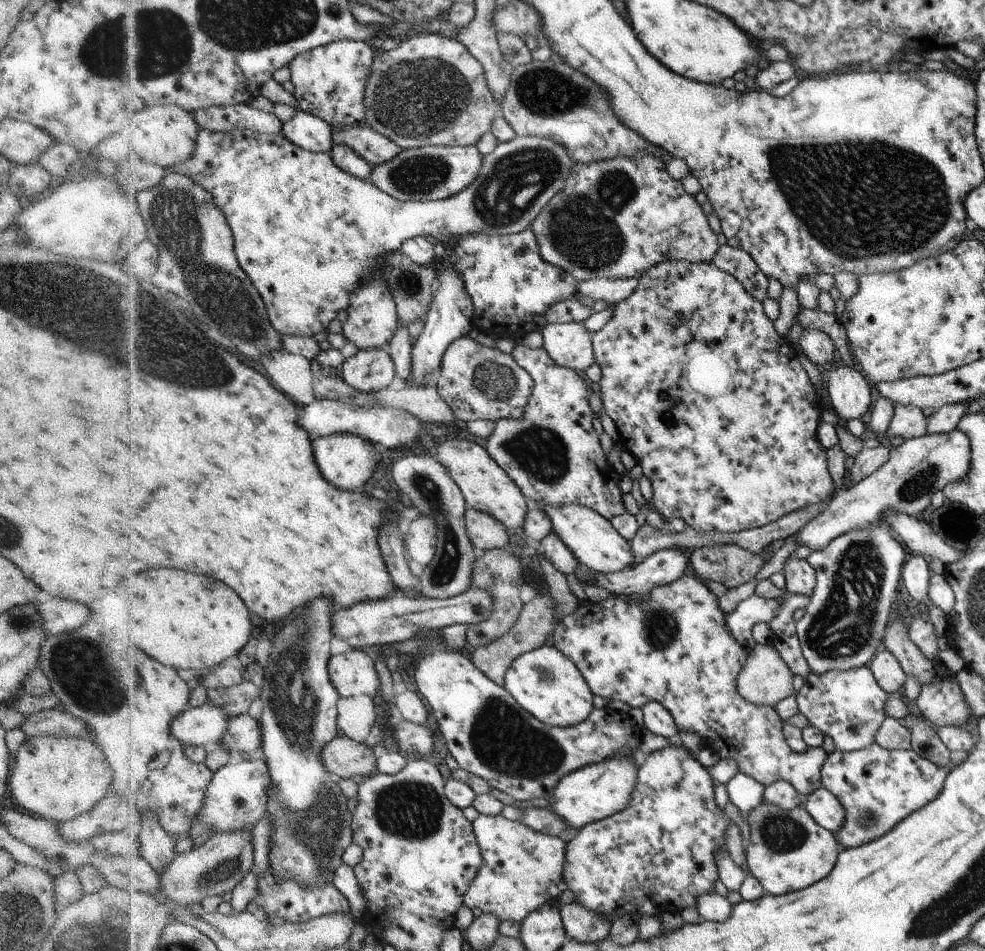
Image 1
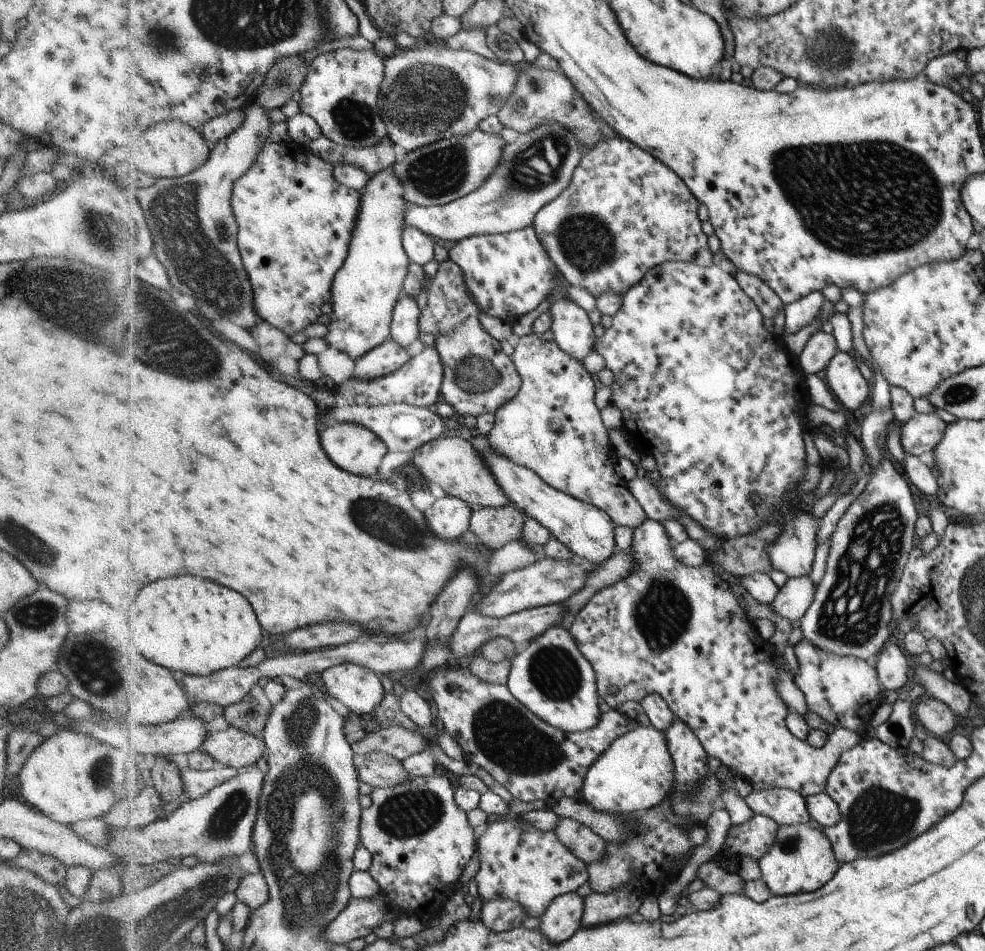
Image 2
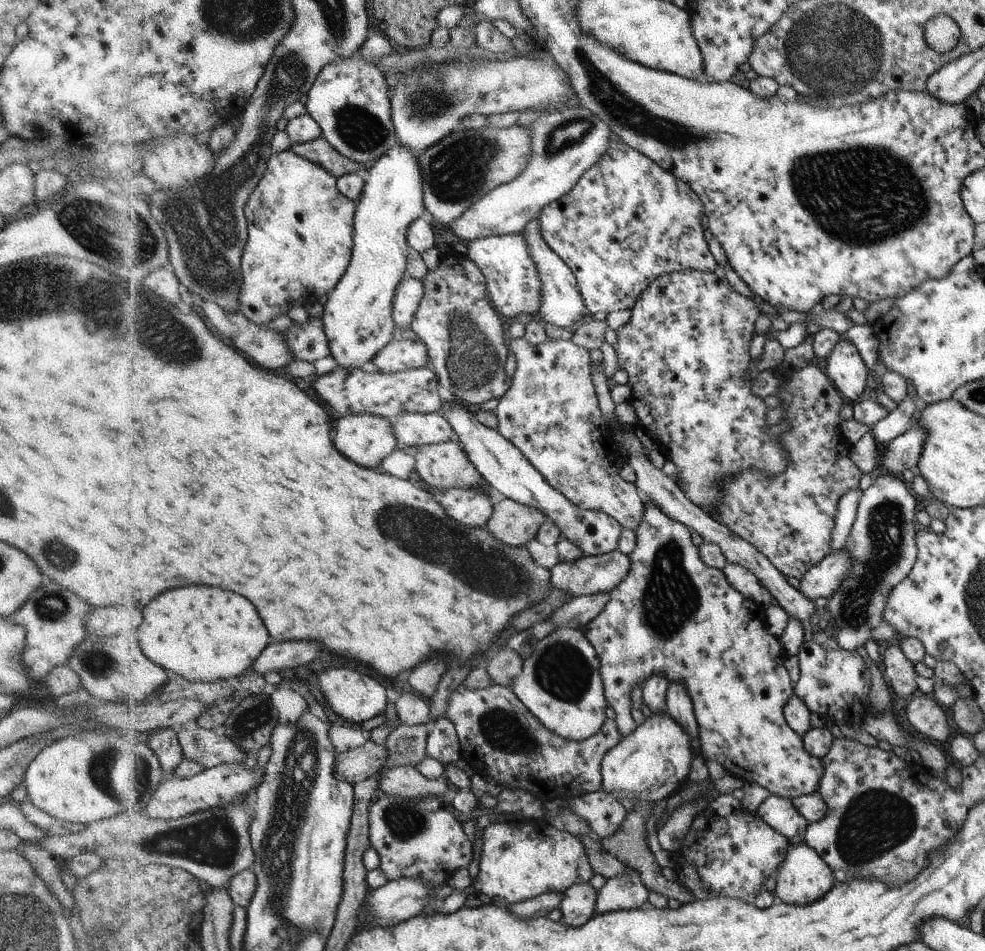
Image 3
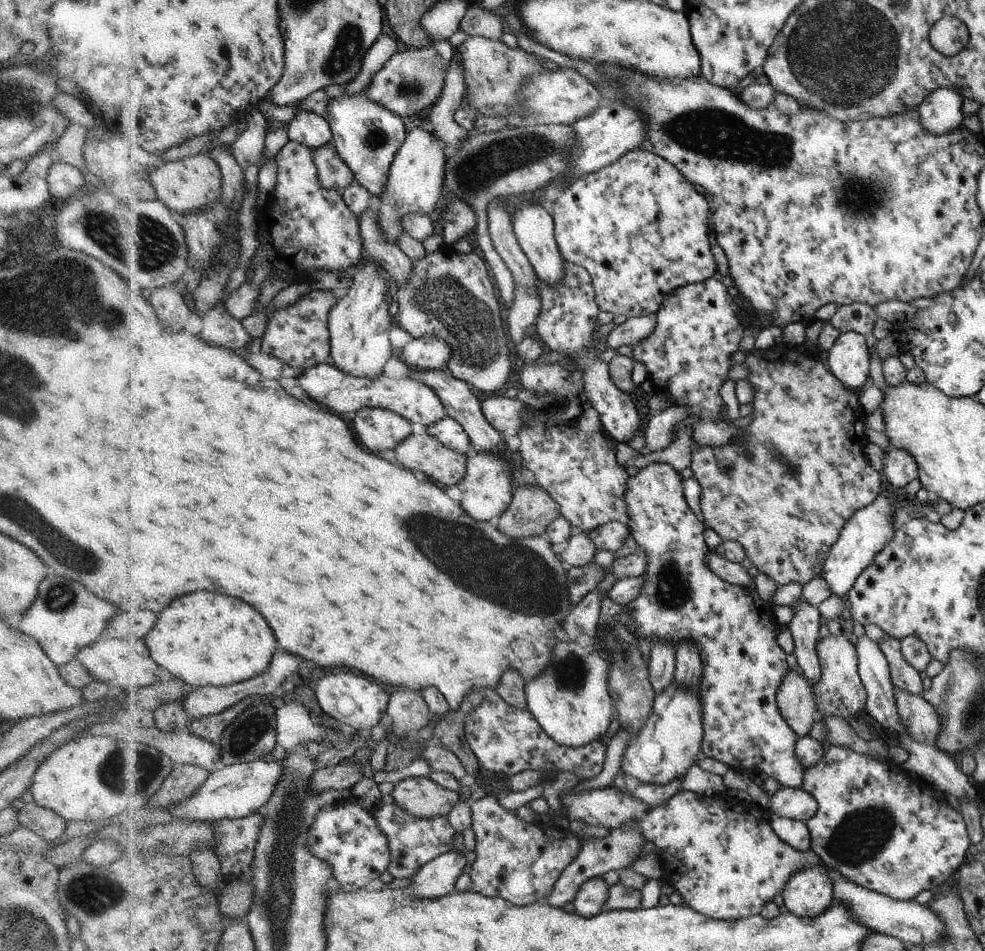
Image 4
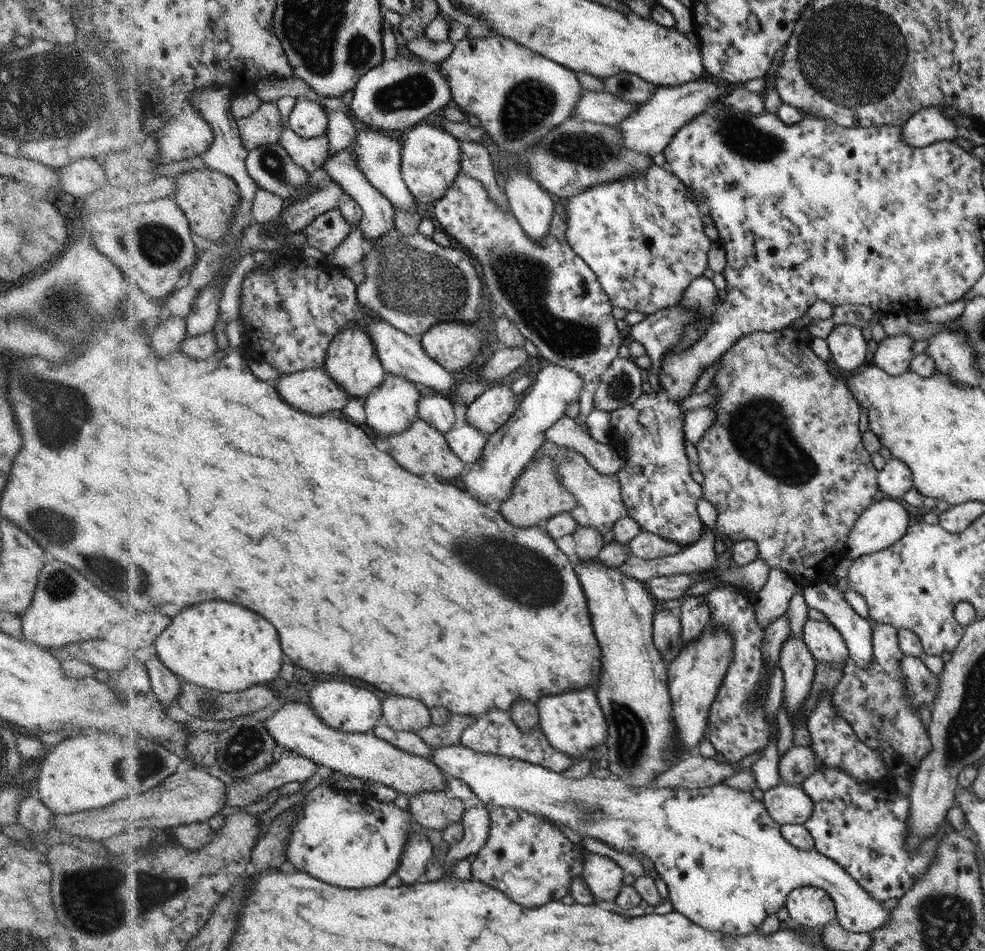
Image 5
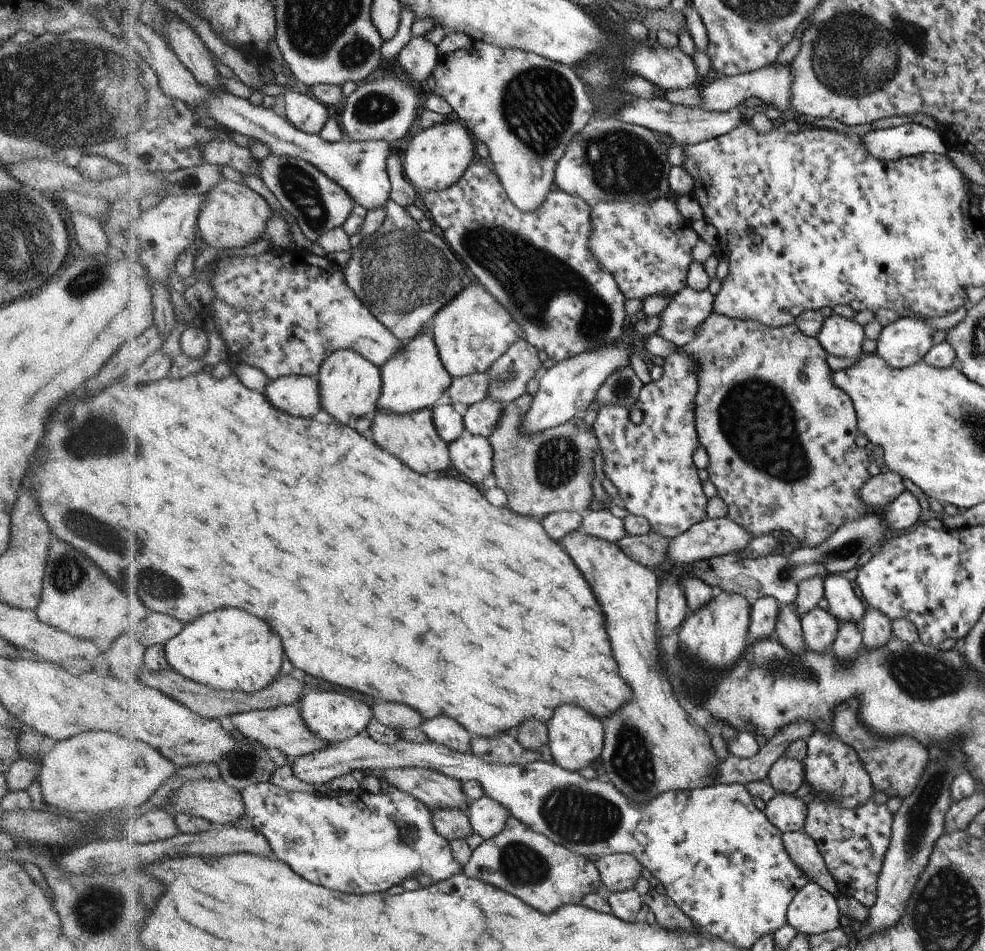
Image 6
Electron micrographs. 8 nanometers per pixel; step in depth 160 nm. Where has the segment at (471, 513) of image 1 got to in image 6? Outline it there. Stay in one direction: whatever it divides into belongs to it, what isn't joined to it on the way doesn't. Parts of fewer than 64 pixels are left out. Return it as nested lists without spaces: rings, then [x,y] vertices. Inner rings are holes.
[[[526,392],[522,395],[522,398],[517,398],[514,402],[509,402],[504,406],[501,412],[500,418],[494,427],[493,433],[489,436],[489,440],[493,445],[494,452],[494,463],[493,463],[493,473],[496,477],[497,487],[502,488],[507,496],[508,508],[514,508],[514,512],[518,514],[526,514],[526,516],[534,516],[534,518],[544,518],[546,515],[555,512],[562,511],[574,511],[583,514],[587,509],[590,509],[594,505],[594,493],[592,493],[592,478],[594,478],[594,456],[601,452],[601,446],[599,438],[591,426],[589,427],[584,420],[580,425],[574,425],[571,421],[565,422],[557,427],[552,427],[549,429],[544,429],[538,431],[537,433],[525,433],[521,427],[523,426],[523,417],[529,412],[529,408],[533,404],[533,396]]]

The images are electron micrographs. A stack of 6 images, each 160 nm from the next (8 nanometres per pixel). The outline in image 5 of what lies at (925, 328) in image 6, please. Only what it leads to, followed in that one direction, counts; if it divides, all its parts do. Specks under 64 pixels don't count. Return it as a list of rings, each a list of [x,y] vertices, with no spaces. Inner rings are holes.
[[[908,334],[887,336],[878,343],[876,352],[872,354],[872,364],[877,365],[890,376],[900,376],[909,370],[914,358],[912,346],[914,340]]]

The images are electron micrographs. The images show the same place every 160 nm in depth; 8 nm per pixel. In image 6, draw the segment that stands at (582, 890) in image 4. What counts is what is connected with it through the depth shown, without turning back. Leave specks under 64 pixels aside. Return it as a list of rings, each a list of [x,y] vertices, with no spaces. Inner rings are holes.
[[[613,853],[600,857],[595,862],[601,873],[607,892],[634,889],[634,884],[642,876],[643,864],[632,854]]]

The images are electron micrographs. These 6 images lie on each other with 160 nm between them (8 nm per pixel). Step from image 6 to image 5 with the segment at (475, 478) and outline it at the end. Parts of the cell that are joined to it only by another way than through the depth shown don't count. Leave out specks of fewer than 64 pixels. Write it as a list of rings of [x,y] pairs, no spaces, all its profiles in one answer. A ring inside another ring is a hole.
[[[456,422],[452,430],[444,432],[446,442],[450,445],[453,453],[461,458],[465,466],[474,464],[486,447],[488,437],[473,428],[470,424]]]

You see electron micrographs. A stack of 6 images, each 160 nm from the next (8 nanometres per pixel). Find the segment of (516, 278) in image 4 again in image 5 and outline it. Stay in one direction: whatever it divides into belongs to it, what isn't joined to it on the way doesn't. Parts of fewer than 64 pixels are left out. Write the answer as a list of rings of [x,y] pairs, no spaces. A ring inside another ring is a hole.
[[[464,138],[461,144],[461,170],[467,175],[480,180],[486,194],[500,208],[509,208],[506,194],[500,191],[495,180],[493,164],[486,145]]]

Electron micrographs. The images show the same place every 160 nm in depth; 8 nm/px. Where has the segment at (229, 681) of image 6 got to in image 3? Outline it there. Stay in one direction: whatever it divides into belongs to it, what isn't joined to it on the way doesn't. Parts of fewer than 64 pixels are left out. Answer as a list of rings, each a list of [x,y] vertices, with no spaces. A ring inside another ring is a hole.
[[[190,586],[190,588],[180,588],[180,590],[174,590],[174,592],[166,592],[166,596],[160,596],[158,600],[154,600],[154,604],[150,604],[150,608],[146,608],[146,622],[142,624],[136,636],[144,653],[163,668],[174,671],[179,676],[190,680],[190,682],[218,682],[218,680],[230,680],[230,678],[237,681],[251,672],[260,656],[269,648],[272,634],[270,634],[268,626],[264,624],[258,608],[246,596],[236,594],[236,592],[228,592],[228,590],[222,590],[222,588],[212,588],[212,586]]]

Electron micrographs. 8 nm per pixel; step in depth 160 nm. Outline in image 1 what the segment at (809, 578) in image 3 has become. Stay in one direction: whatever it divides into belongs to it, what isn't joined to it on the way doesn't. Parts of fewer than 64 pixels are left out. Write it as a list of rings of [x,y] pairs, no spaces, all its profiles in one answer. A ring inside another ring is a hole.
[[[756,595],[740,602],[727,616],[727,627],[740,644],[754,647],[752,628],[758,623],[769,623],[781,610],[784,600],[765,599]]]

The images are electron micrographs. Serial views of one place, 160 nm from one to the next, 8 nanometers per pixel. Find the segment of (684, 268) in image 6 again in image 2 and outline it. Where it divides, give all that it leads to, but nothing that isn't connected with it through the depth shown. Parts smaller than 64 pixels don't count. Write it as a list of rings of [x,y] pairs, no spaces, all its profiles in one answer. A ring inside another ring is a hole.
[[[623,137],[608,138],[584,153],[569,188],[540,211],[533,228],[567,285],[582,286],[595,299],[604,292],[624,296],[630,288],[637,287],[645,279],[650,268],[667,261],[692,263],[701,267],[712,265],[708,238],[698,220],[698,200],[686,186],[672,168],[651,152]]]

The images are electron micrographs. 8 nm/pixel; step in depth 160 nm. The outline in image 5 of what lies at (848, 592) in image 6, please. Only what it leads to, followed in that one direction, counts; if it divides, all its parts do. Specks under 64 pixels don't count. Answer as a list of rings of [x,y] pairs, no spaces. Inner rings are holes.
[[[825,580],[820,581],[816,585],[802,587],[803,600],[809,605],[822,612],[830,624],[838,629],[842,637],[845,638],[845,644],[849,648],[850,659],[858,666],[858,668],[870,668],[874,661],[873,646],[873,628],[869,619],[864,619],[852,609],[844,597],[844,584],[831,586]]]

